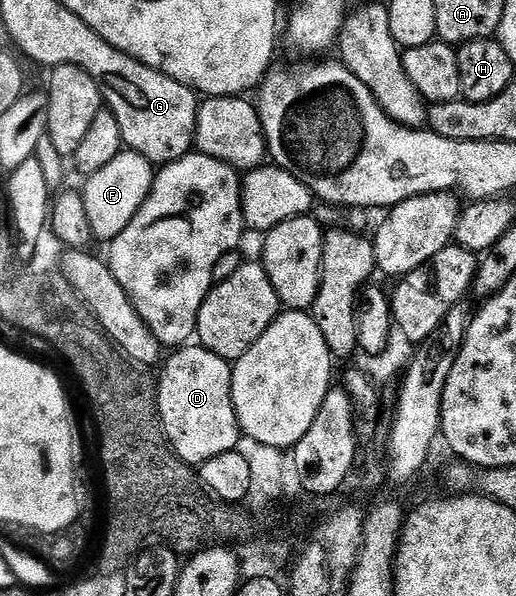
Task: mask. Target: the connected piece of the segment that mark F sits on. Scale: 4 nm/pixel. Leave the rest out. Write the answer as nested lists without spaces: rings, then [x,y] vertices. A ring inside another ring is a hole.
[[[123,148],[109,164],[83,182],[85,184],[81,186],[81,193],[85,200],[85,212],[89,216],[89,228],[93,228],[96,239],[113,239],[129,228],[129,220],[137,216],[141,204],[145,204],[149,196],[156,173],[156,167],[145,160],[145,156]]]

